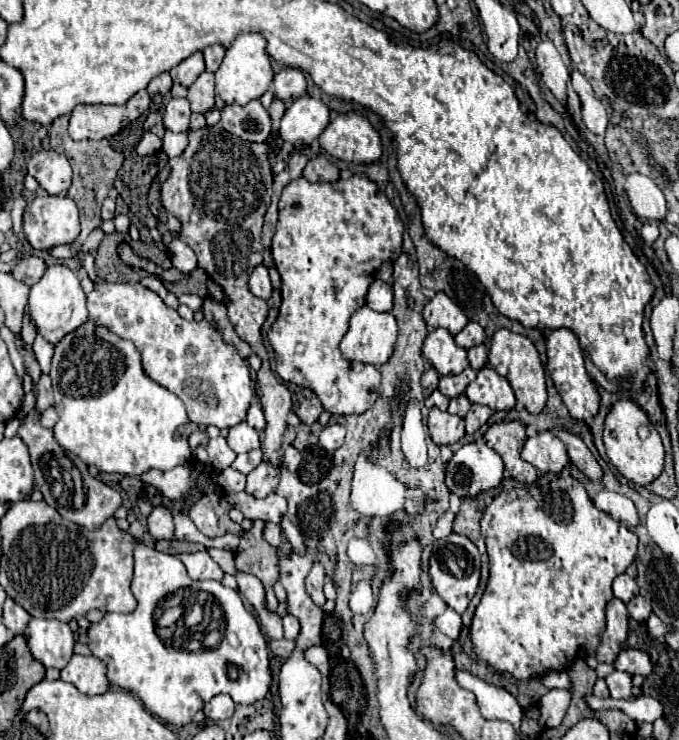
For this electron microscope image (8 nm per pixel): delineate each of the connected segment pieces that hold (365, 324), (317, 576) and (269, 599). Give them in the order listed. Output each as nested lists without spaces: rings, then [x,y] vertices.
[[[364,305],[350,317],[350,327],[340,341],[340,351],[350,361],[380,367],[394,351],[396,331],[396,319],[390,311],[380,313]]]
[[[314,563],[312,571],[306,577],[306,591],[318,607],[322,607],[326,603],[322,587],[324,587],[324,567],[322,567],[322,563]]]
[[[254,521],[250,531],[244,531],[236,549],[236,571],[256,575],[266,589],[266,609],[276,611],[278,599],[274,597],[272,585],[278,579],[278,559],[274,549],[262,539],[264,521]]]

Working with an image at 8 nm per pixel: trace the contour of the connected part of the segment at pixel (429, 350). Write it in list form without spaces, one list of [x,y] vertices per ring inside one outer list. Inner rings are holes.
[[[448,329],[430,331],[424,339],[422,355],[434,365],[440,375],[456,375],[470,365],[466,359],[466,349],[456,345]]]

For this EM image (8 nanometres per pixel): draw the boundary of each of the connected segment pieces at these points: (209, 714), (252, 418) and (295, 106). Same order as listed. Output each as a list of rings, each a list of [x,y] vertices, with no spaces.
[[[216,695],[214,699],[210,699],[206,705],[204,705],[204,715],[206,719],[210,721],[220,721],[220,719],[228,719],[234,715],[234,701],[230,695]]]
[[[258,397],[252,401],[252,407],[250,407],[250,411],[248,411],[248,419],[246,419],[246,423],[248,423],[250,427],[254,427],[256,431],[264,431],[264,429],[266,429],[264,411],[262,411],[262,405],[260,405]]]
[[[310,95],[296,99],[284,113],[280,123],[280,137],[294,145],[294,149],[308,147],[330,121],[328,107]]]

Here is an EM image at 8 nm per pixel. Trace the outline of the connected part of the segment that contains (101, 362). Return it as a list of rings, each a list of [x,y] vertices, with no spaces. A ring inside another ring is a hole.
[[[86,321],[56,343],[50,377],[54,387],[54,405],[60,417],[52,429],[54,437],[66,451],[78,455],[86,465],[96,465],[98,471],[104,473],[138,477],[150,469],[166,471],[180,463],[190,463],[188,437],[176,435],[178,427],[190,421],[186,407],[176,395],[146,375],[140,363],[140,353],[132,341],[120,339],[108,327]]]

